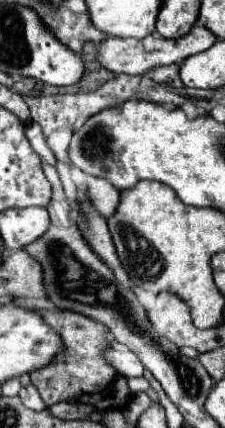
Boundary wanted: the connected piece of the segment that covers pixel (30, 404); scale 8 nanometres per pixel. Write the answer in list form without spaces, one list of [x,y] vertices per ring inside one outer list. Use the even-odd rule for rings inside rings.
[[[28,385],[28,387],[22,387],[20,389],[20,399],[22,399],[22,405],[26,405],[28,409],[32,411],[44,411],[44,401],[40,399],[38,391],[34,389],[34,385]]]

